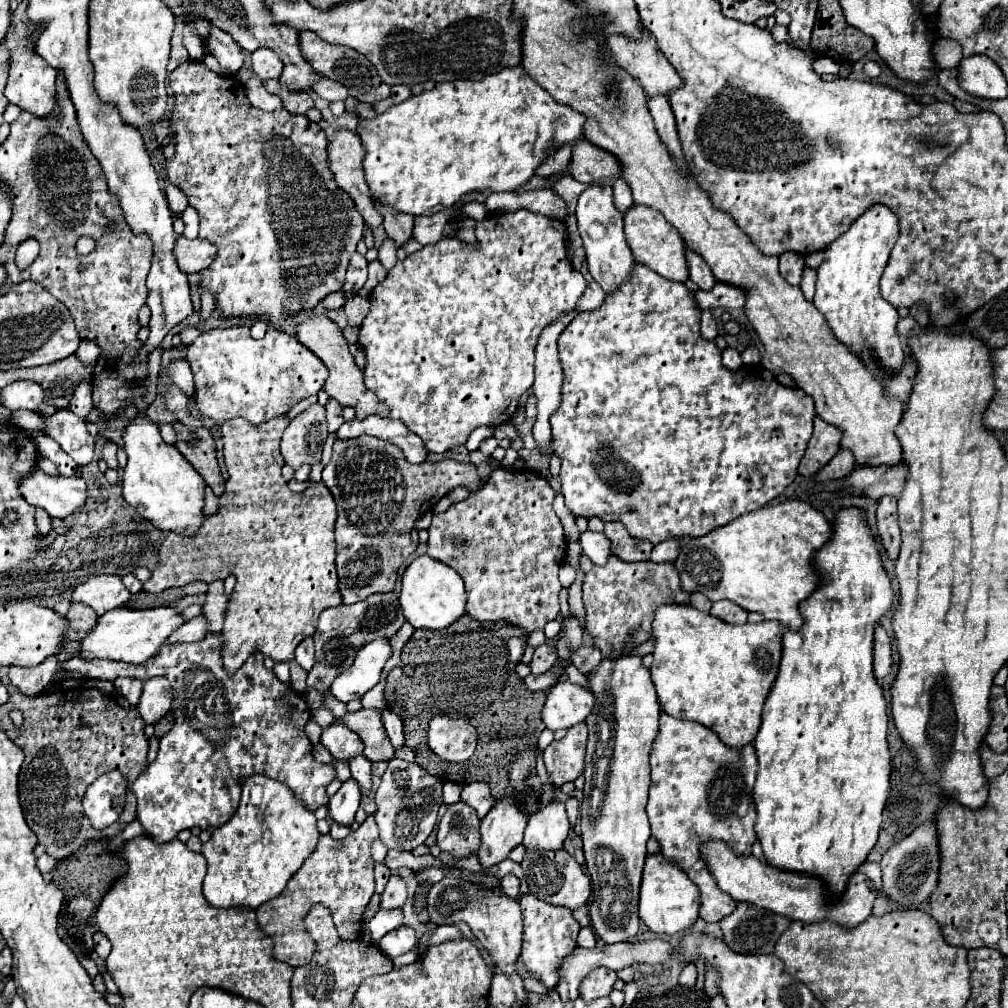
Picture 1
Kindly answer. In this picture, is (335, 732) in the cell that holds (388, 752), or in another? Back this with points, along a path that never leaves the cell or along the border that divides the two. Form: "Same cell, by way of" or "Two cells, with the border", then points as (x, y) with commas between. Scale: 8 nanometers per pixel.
Two cells, with the border (338, 721), (345, 724), (345, 726), (348, 726), (351, 730), (353, 730), (353, 732), (356, 732), (361, 737), (361, 740), (364, 744), (363, 754)

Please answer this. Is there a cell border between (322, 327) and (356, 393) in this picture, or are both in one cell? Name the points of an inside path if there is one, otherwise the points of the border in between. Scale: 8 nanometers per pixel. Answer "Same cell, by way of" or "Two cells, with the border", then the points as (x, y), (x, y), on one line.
Same cell, by way of (338, 361)

